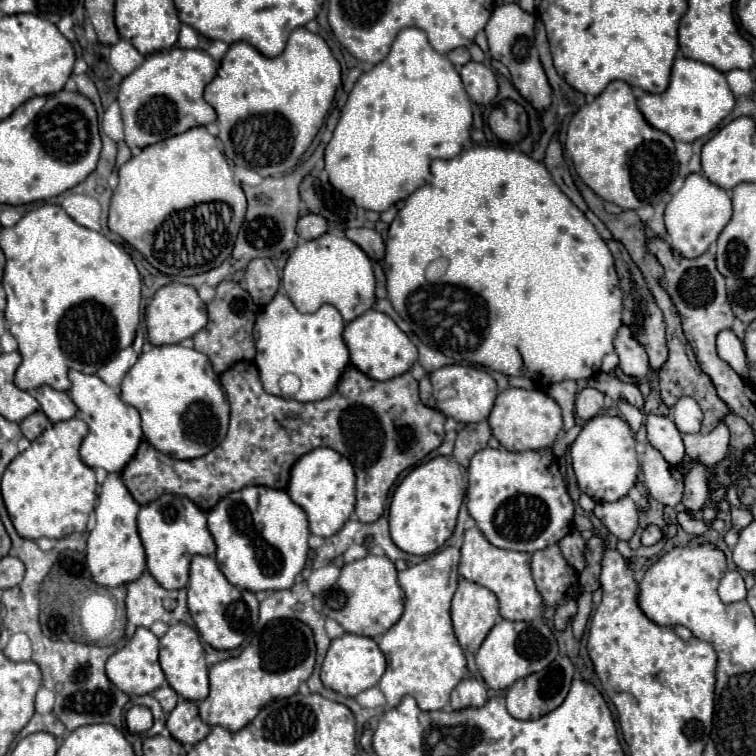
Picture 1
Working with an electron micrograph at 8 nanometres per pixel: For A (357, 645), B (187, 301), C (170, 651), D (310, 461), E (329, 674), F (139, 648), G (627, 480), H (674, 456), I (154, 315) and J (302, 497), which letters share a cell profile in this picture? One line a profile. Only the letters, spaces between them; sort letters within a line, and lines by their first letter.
A E
B I
C
D J
F
G
H

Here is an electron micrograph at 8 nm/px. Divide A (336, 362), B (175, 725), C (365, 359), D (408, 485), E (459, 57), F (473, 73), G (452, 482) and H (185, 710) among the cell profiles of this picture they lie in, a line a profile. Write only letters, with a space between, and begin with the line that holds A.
A
B H
C
D G
E
F

